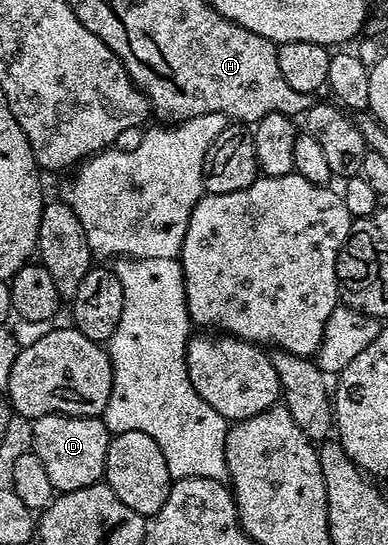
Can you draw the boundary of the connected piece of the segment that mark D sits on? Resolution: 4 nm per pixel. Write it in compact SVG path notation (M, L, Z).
M49 415L33 420L33 452L38 455L55 492L84 489L106 474L106 458L112 433L101 418L81 419L71 415Z

